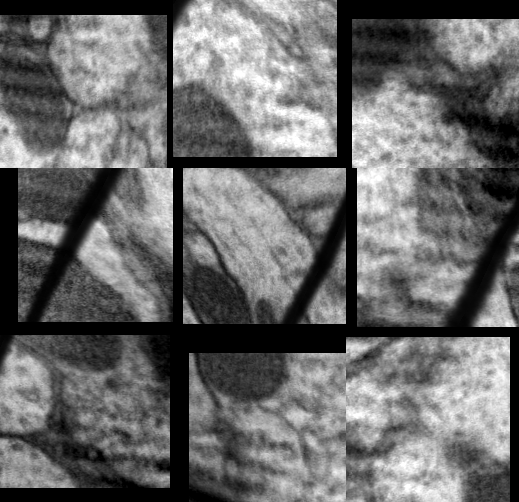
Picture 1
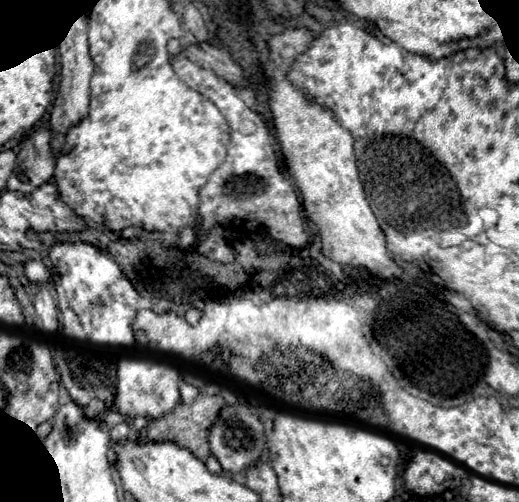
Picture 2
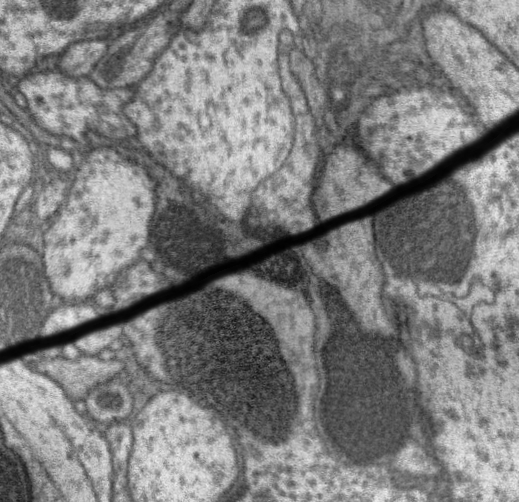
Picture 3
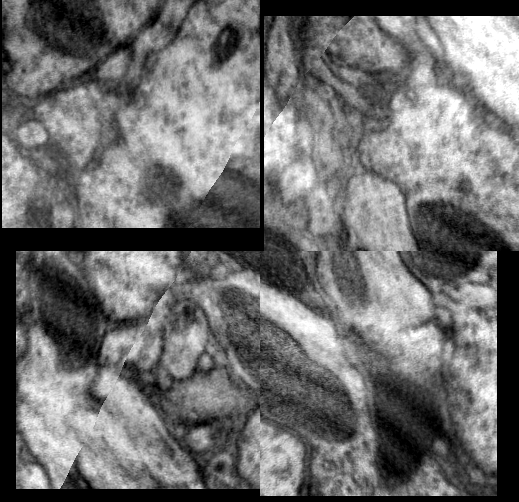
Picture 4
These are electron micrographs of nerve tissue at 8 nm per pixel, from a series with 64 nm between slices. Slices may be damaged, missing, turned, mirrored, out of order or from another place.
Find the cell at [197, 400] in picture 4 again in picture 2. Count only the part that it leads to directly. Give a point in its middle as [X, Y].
[188, 426]

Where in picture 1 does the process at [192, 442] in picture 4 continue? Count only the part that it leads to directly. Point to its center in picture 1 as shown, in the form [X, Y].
[320, 221]

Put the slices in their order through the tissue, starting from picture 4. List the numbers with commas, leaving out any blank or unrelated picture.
4, 1, 3, 2

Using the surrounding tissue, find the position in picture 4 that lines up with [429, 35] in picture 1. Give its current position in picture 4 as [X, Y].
[458, 428]

